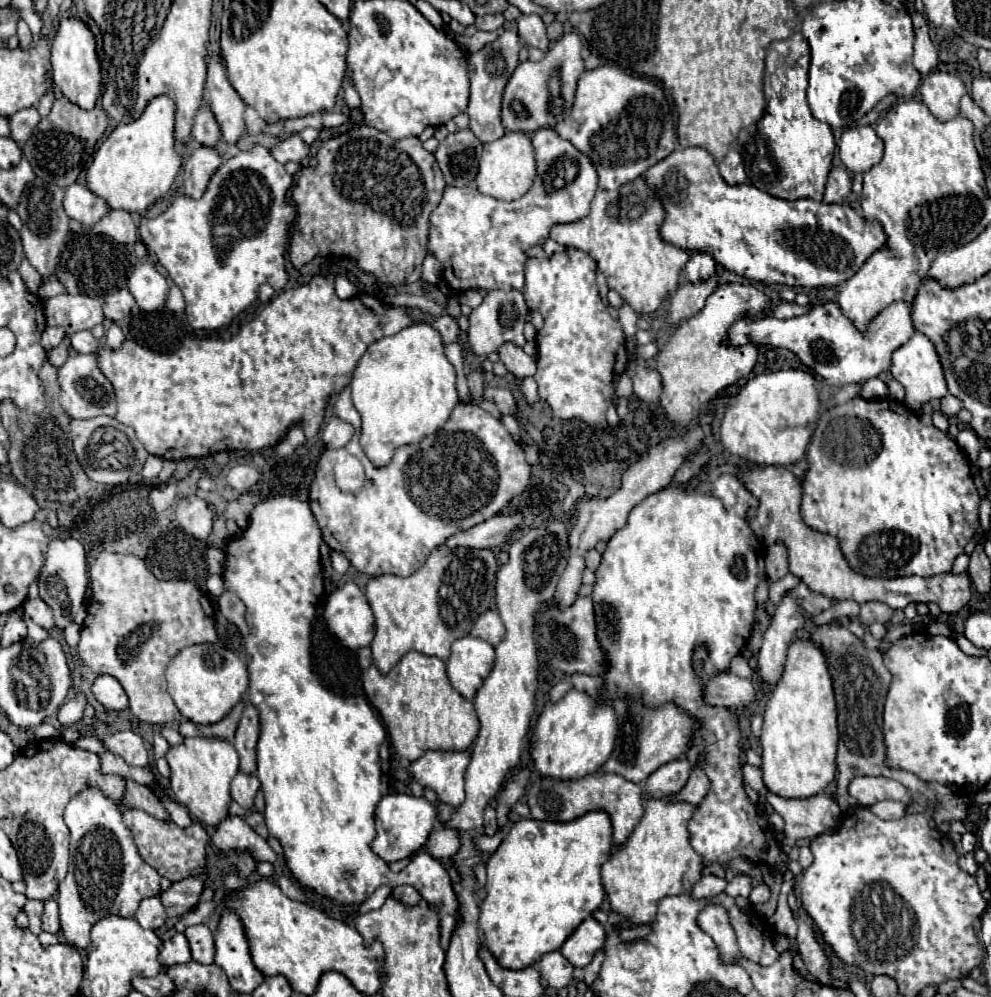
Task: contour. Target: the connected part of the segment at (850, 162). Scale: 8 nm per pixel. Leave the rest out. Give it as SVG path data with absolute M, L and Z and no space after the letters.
M870 125L846 129L838 143L840 159L850 173L866 173L884 153L884 143Z

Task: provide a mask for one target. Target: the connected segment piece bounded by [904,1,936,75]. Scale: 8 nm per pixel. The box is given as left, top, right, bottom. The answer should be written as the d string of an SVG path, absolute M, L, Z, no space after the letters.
M904 1L904 5L906 5L906 9L908 9L908 13L910 13L912 21L914 21L914 27L918 27L916 29L916 39L914 39L914 67L922 75L926 75L926 73L930 73L936 67L936 49L934 49L934 45L928 39L926 21L916 11L914 3L912 1Z

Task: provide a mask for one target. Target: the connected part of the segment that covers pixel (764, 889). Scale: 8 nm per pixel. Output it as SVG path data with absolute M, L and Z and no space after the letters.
M760 883L760 885L756 885L754 889L752 889L752 893L750 893L750 903L752 905L760 905L760 903L766 903L768 899L770 899L770 889L768 889L768 885L764 885L764 883Z

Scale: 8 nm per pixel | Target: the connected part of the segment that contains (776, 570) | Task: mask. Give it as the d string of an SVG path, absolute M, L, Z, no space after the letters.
M778 541L768 547L766 575L768 575L768 581L776 581L776 579L784 577L786 573L788 573L788 553L786 553L786 545L782 545Z

